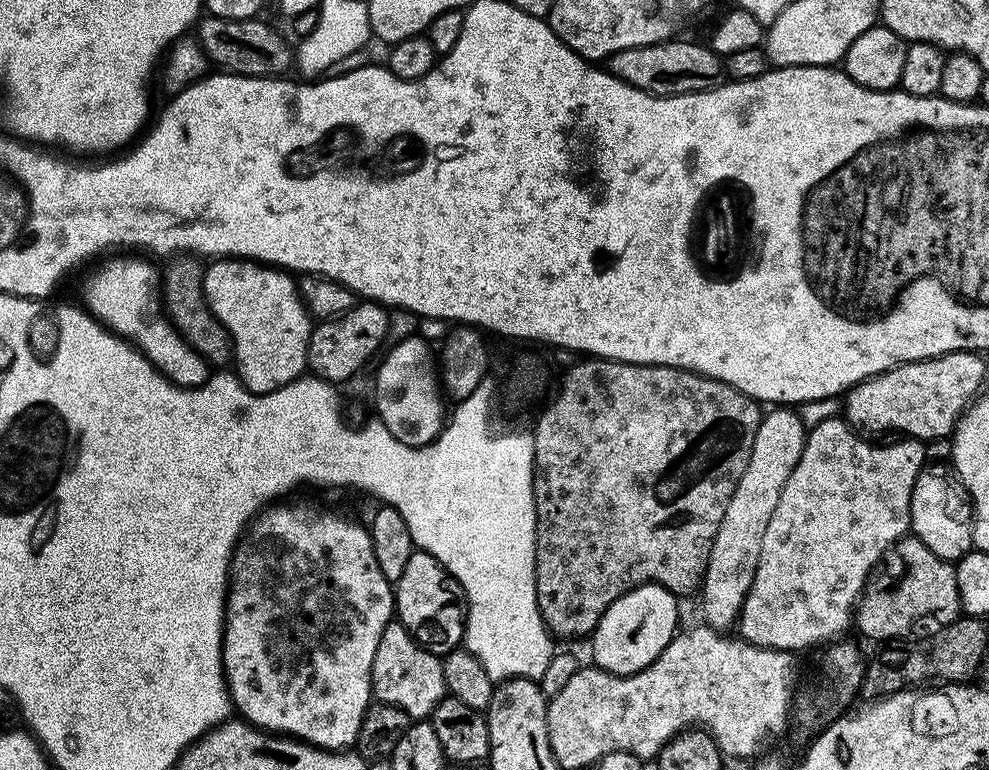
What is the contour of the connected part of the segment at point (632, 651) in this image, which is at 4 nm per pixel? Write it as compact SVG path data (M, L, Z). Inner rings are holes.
M643 584L640 588L630 590L618 602L614 602L606 610L606 614L598 622L595 632L591 633L592 656L595 667L603 672L613 672L616 676L629 676L635 672L641 672L643 668L649 668L666 650L666 646L678 631L676 619L680 612L676 609L678 598L670 590L666 590L660 584Z

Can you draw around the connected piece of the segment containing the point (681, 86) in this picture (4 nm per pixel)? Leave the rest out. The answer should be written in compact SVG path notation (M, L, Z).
M684 39L618 50L618 54L608 57L607 71L651 96L685 96L695 92L708 92L725 83L726 64L722 57L707 43L699 44L696 40Z

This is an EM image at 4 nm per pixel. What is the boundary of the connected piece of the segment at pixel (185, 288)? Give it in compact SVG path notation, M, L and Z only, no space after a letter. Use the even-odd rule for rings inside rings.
M180 254L167 261L168 269L162 272L162 303L172 327L181 338L212 366L224 366L233 359L232 337L222 326L222 322L212 312L204 293L205 265L195 255Z

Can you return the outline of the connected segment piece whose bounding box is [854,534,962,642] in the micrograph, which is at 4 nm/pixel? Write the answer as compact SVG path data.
M907 535L898 545L900 560L904 563L904 577L897 582L896 588L884 588L881 592L865 591L854 613L855 631L860 631L868 640L880 642L900 642L903 636L912 632L919 620L921 633L928 634L950 626L962 615L958 578L953 561L938 558L926 542L917 536Z

